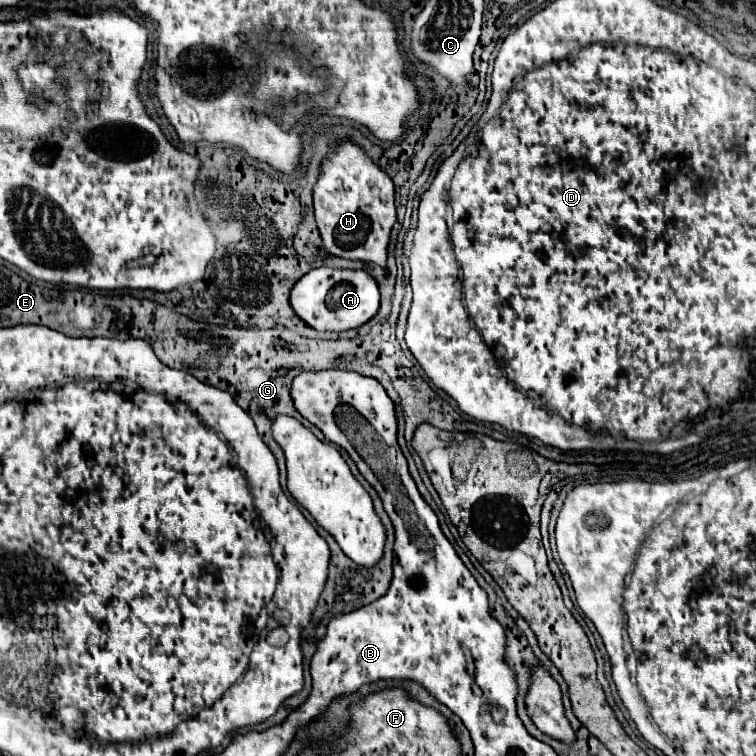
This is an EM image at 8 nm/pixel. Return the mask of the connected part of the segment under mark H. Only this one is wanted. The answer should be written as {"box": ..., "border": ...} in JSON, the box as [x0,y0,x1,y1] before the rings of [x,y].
{"box":[313,140,397,266],"border":[[[345,140],[335,146],[329,160],[325,160],[323,172],[313,190],[315,222],[325,252],[347,260],[385,266],[391,228],[397,222],[393,198],[395,188],[391,178],[379,170],[359,146]]]}

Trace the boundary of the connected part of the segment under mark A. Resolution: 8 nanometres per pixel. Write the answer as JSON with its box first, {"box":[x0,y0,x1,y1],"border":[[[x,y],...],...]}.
{"box":[291,268,379,332],"border":[[[315,268],[307,272],[291,290],[293,312],[317,332],[343,332],[369,322],[379,310],[379,286],[365,270]]]}

